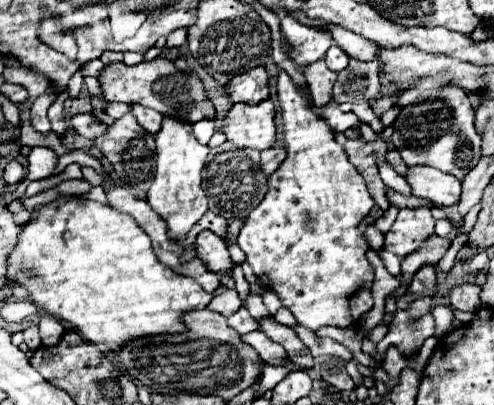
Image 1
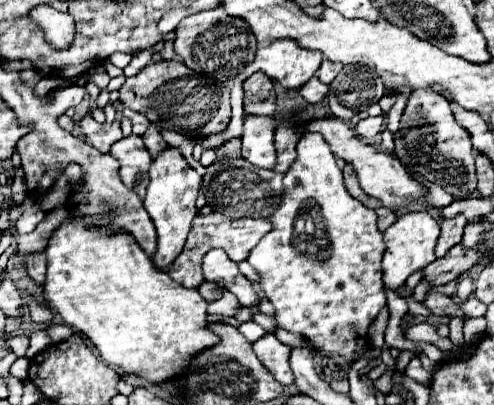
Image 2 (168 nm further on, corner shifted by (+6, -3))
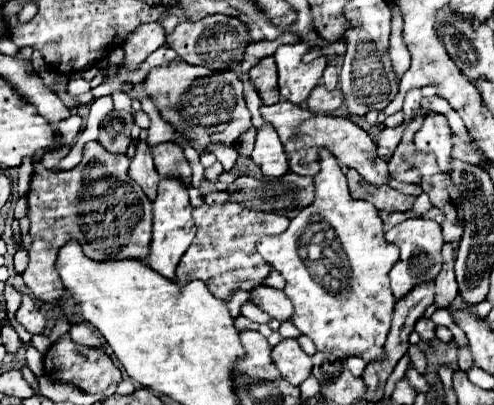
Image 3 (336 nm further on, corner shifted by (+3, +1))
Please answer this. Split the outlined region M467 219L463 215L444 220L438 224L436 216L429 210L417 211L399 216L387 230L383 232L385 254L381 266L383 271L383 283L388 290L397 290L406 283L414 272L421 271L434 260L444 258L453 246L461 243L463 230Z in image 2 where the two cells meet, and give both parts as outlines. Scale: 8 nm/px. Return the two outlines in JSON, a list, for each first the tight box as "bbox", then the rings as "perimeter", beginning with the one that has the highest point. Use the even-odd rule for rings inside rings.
[{"bbox":[381,210,441,291],"perimeter":[[[429,210],[399,216],[396,222],[383,232],[386,249],[381,266],[383,283],[388,290],[396,291],[416,270],[421,271],[425,266],[437,260],[435,247],[440,233],[441,224],[438,224],[436,216],[431,215]]]},{"bbox":[435,215,467,259],"perimeter":[[[463,215],[442,222],[441,233],[435,247],[436,259],[444,258],[453,246],[461,243],[466,224],[467,219]]]}]

